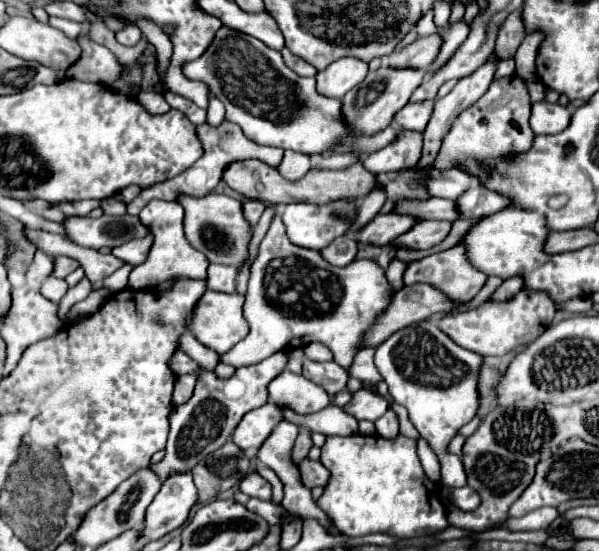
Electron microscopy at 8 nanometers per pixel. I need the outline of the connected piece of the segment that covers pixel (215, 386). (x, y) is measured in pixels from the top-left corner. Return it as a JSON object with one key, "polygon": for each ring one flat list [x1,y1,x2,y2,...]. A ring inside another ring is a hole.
{"polygon":[[177,349,169,361,170,369,176,376,195,375,197,385,195,385,193,397,185,405,175,407,171,413,171,433,169,433,169,441,165,447,165,457,159,463,151,465,151,471,159,477,159,481,163,483,173,473,191,471,209,453,223,447,225,441,233,435,243,415,251,409,265,405,267,385,277,373,281,373,281,369,285,369,285,365,287,365,287,353,281,351,281,353,267,357,265,361,257,365,239,367,229,379,219,379,215,371,201,369,191,357,187,357,185,353,181,353,181,349]]}

